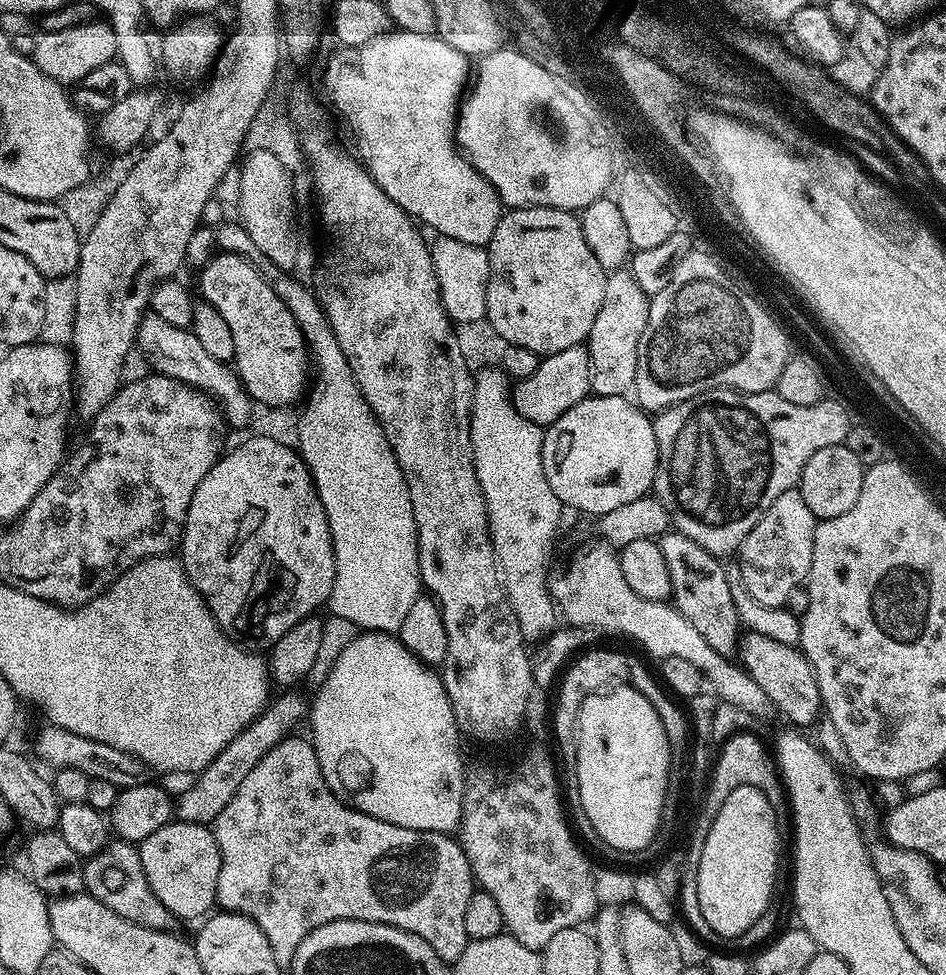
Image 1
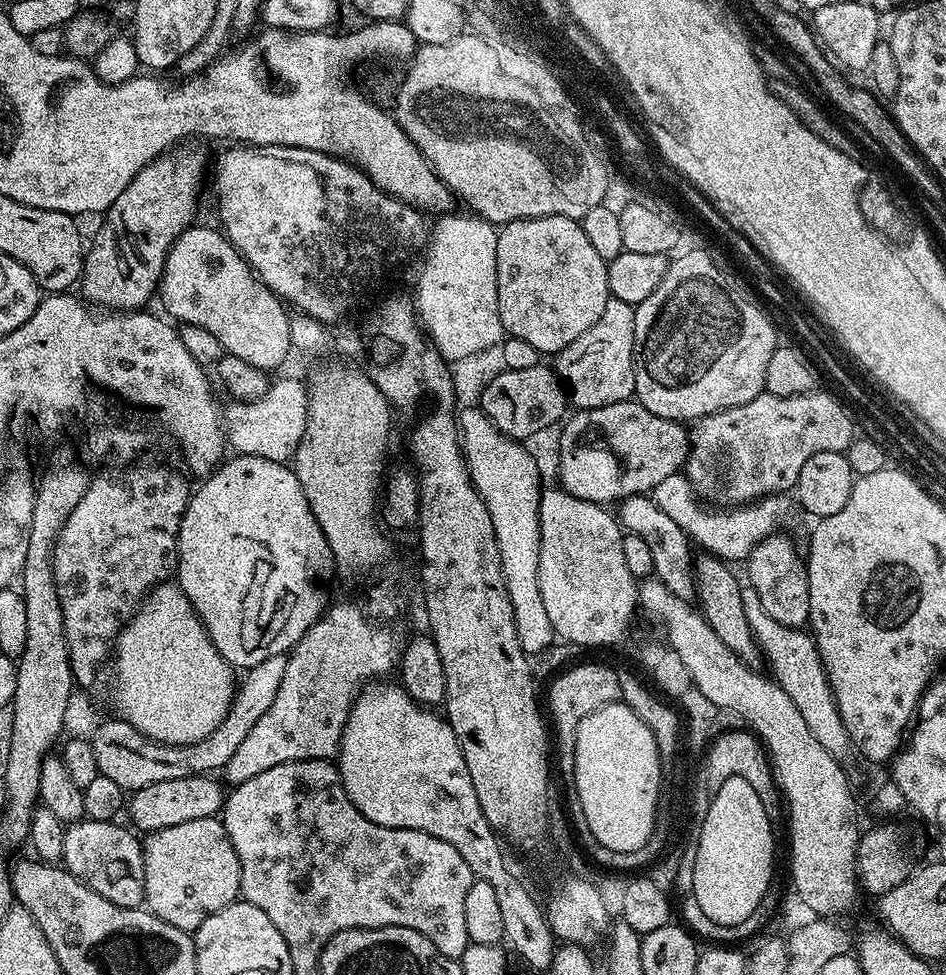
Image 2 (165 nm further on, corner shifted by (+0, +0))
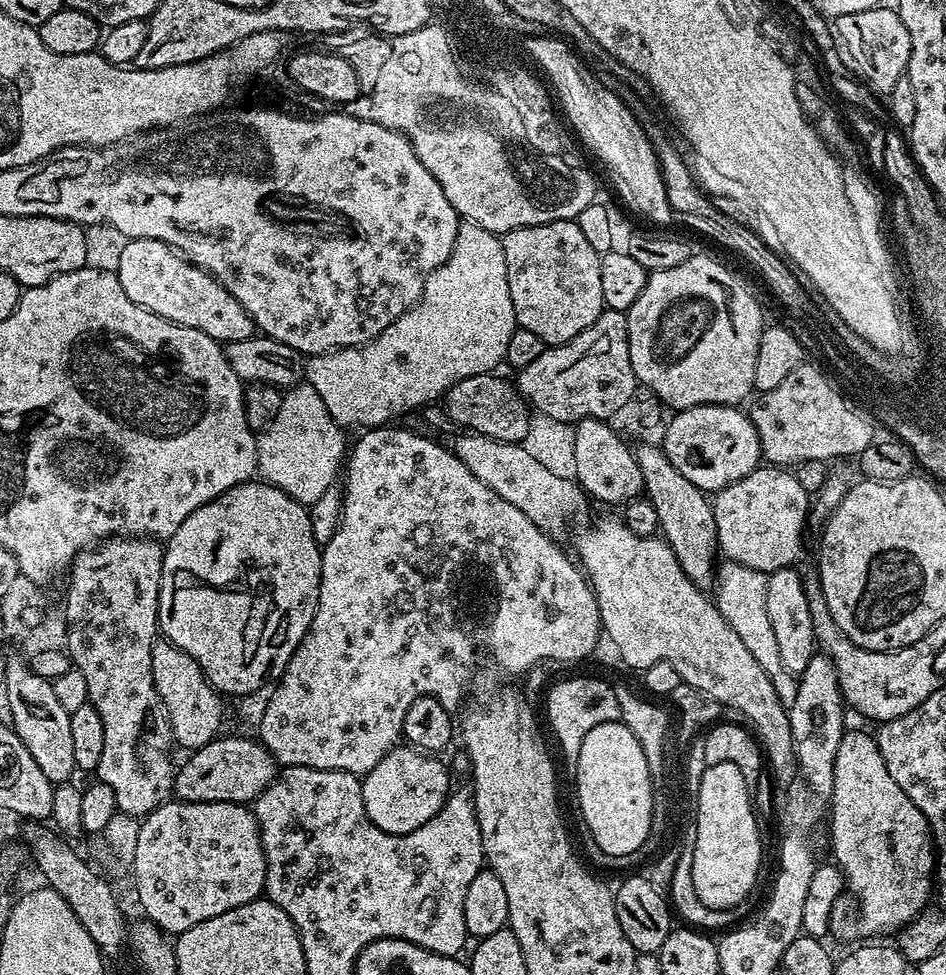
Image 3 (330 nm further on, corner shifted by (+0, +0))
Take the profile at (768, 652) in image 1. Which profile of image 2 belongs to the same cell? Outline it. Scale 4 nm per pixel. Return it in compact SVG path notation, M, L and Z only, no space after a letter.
M700 554L695 557L694 571L696 574L696 591L698 593L699 609L710 630L746 662L746 666L759 669L762 664L762 653L752 636L750 624L746 618L746 608L742 606L742 594L744 588L736 581L736 576L731 572L729 565L720 557L711 554Z

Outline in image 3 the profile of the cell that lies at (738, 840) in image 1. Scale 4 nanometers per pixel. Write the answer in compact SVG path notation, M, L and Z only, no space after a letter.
M718 762L705 767L697 794L697 841L694 844L694 894L699 894L716 911L739 909L745 899L753 895L756 879L760 876L760 837L762 831L756 821L757 809L752 799L752 789L734 762Z

